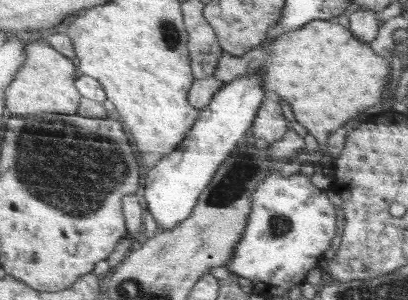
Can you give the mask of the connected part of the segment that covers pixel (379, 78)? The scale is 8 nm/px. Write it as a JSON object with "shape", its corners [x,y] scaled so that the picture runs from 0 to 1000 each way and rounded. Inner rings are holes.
{"shape":[[[772,67],[762,80],[745,83],[725,107],[699,107],[694,120],[674,123],[664,143],[640,143],[635,157],[581,187],[578,180],[547,170],[532,230],[522,257],[532,257],[547,283],[608,257],[620,243],[637,243],[647,257],[647,300],[654,317],[679,317],[681,330],[699,330],[723,377],[723,397],[755,443],[767,450],[789,500],[801,493],[801,457],[811,437],[831,430],[880,380],[904,363],[909,350],[924,350],[934,337],[934,317],[944,303],[953,230],[958,213],[939,187],[929,190],[904,140],[877,127],[858,97],[846,97],[816,67]]]}

